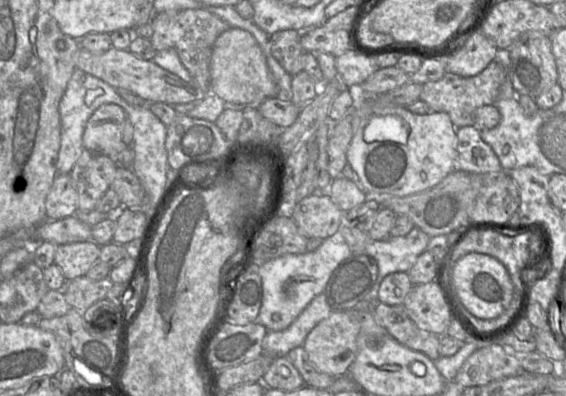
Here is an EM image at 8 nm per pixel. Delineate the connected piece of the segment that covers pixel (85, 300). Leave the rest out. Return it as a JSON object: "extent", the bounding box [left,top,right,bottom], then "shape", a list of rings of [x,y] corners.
{"extent":[58,276,113,312],"shape":[[[80,276],[66,280],[58,290],[63,292],[72,308],[83,312],[95,302],[106,298],[113,284],[109,277],[94,281],[86,276]]]}

